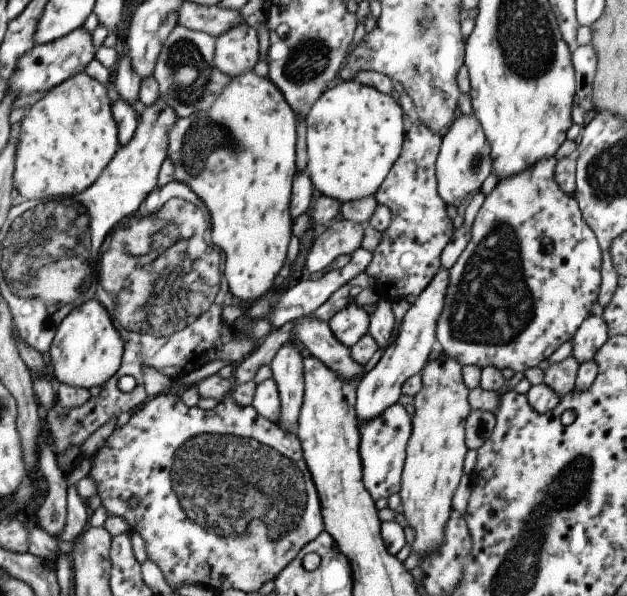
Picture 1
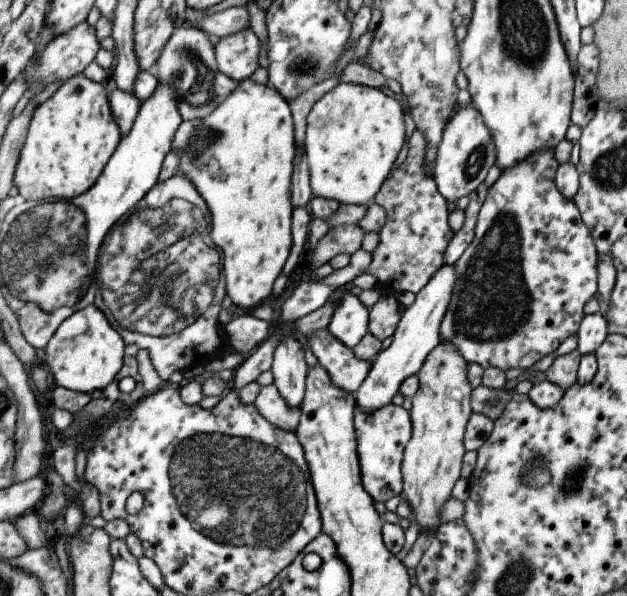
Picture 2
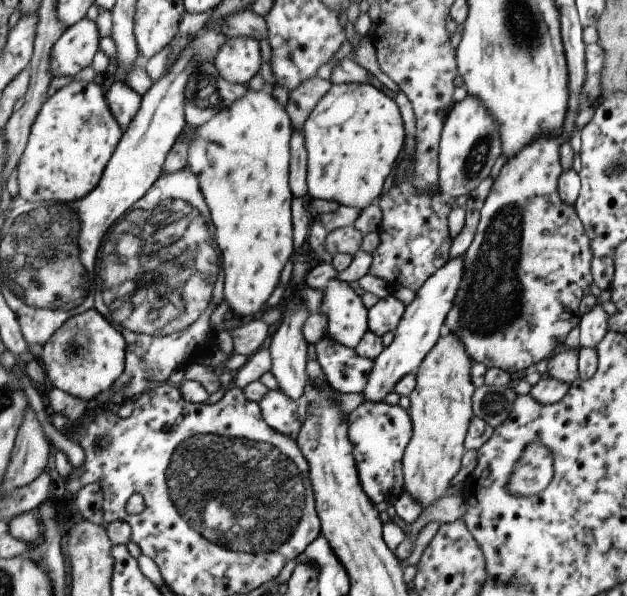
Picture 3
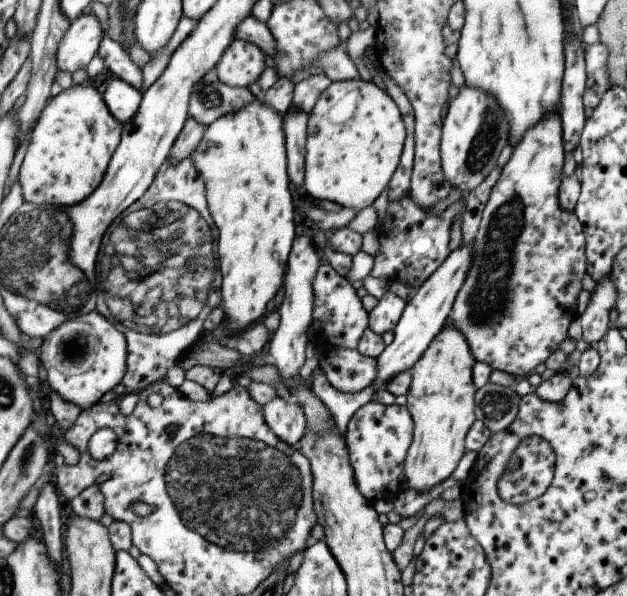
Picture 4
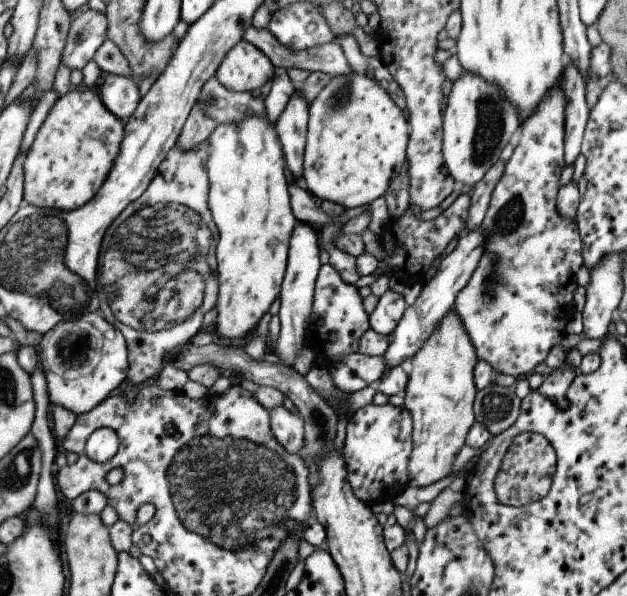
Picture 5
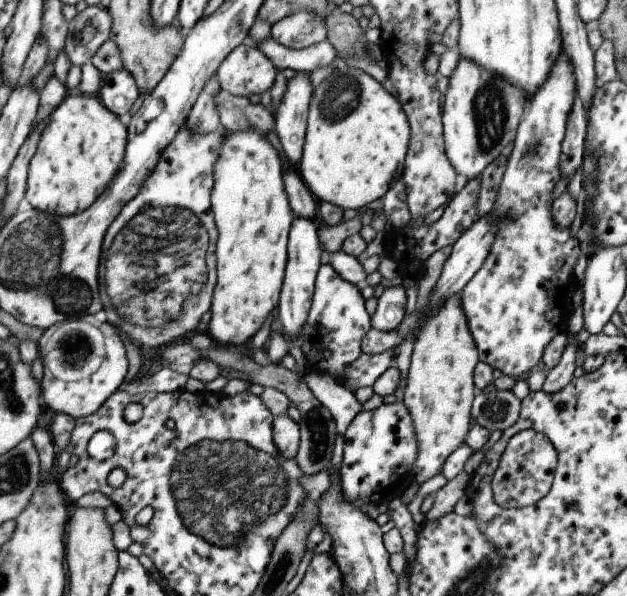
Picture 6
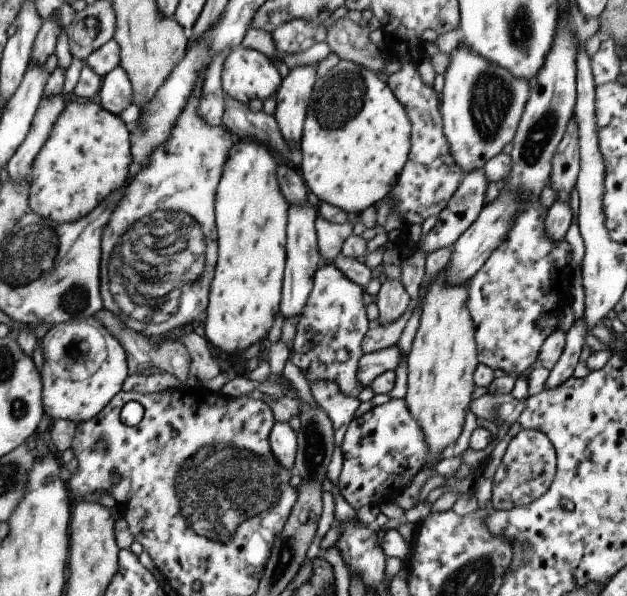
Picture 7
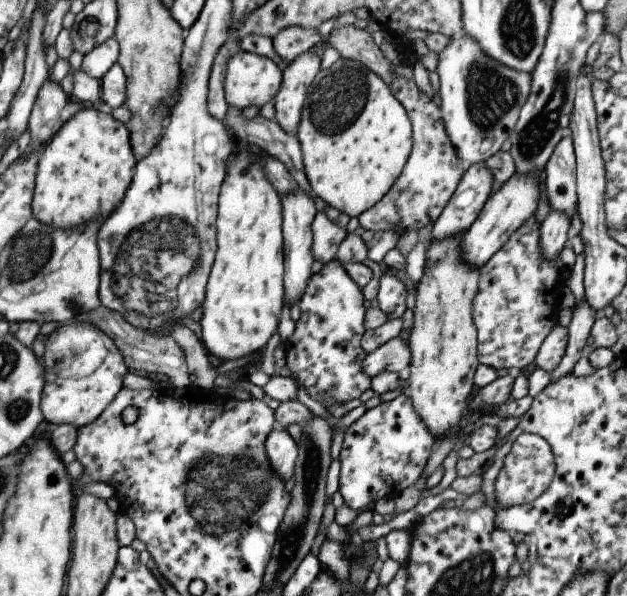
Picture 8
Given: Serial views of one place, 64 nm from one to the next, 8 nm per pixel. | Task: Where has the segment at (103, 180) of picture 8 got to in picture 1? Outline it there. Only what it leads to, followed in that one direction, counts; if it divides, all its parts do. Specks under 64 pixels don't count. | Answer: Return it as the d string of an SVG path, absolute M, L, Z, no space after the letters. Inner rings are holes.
M83 71L52 87L25 110L14 154L12 186L26 200L74 197L91 186L118 147L107 86Z

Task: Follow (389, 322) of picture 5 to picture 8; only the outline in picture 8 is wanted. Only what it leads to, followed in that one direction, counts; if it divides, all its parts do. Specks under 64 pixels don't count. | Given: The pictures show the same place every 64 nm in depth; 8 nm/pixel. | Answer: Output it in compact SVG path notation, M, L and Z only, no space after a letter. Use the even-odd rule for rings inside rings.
M388 271L380 276L375 298L379 310L388 320L400 318L401 313L406 309L406 296L407 292L403 283L395 275Z

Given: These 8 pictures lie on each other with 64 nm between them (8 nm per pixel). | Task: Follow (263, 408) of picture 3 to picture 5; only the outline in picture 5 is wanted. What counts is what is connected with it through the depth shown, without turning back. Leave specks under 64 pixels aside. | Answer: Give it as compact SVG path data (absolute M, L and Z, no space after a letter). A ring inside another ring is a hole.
M283 406L269 409L269 427L275 440L288 452L299 454L302 448L303 423L296 412L292 414Z

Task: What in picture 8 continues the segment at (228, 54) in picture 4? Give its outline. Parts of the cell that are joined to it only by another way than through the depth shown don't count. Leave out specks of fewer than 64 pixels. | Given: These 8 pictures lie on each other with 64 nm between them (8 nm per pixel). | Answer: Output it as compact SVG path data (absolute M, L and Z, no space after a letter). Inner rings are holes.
M238 50L226 64L223 83L226 106L240 111L247 106L263 106L274 98L281 75L282 71L271 59Z

